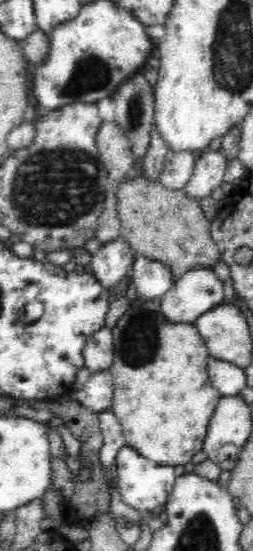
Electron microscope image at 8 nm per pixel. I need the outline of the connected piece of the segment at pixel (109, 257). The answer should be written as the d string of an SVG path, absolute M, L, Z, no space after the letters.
M121 236L101 244L93 255L89 271L105 288L125 279L128 271L133 269L136 254L130 244Z

